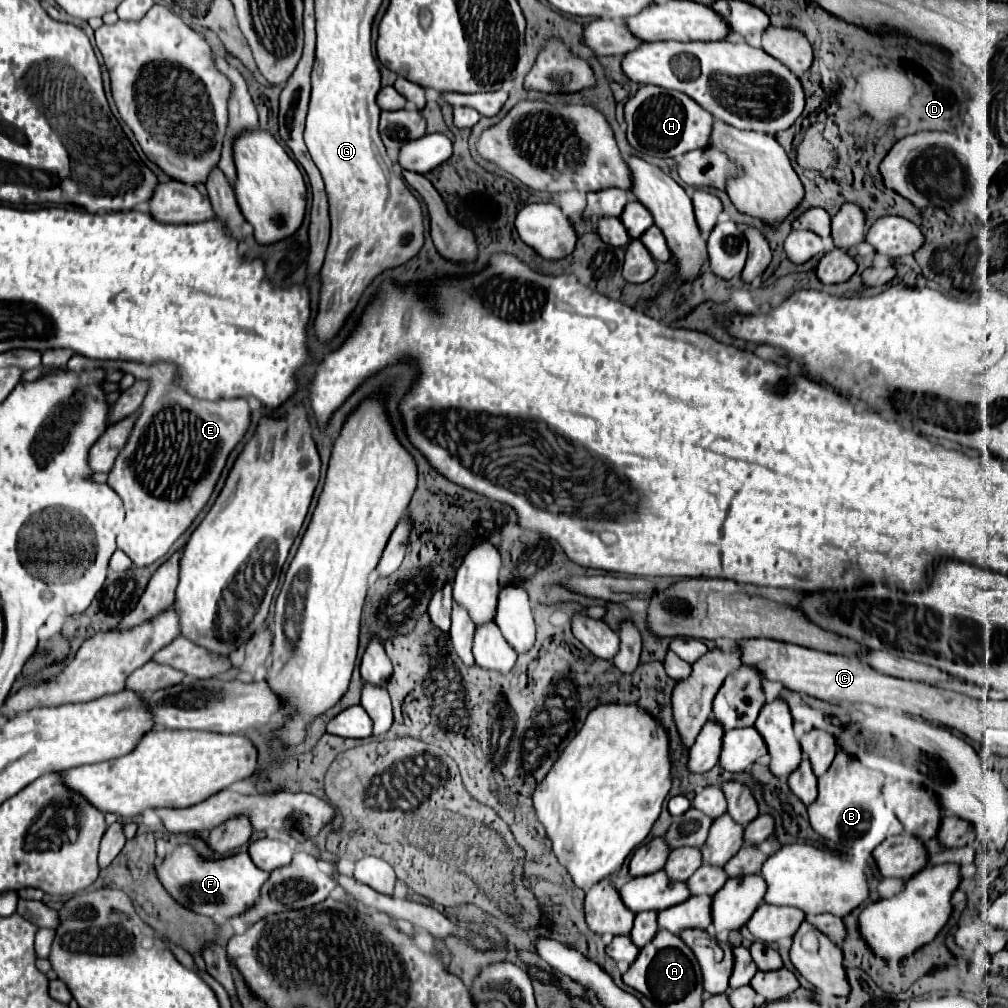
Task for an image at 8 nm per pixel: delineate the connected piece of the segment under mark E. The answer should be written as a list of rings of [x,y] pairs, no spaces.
[[[74,355],[68,361],[68,369],[74,373],[80,373],[82,369],[122,371],[134,375],[136,381],[148,383],[148,391],[138,409],[132,433],[108,473],[108,487],[120,495],[120,503],[126,510],[123,514],[122,508],[122,515],[118,517],[118,524],[121,517],[123,523],[116,538],[117,548],[122,549],[136,567],[148,567],[168,553],[174,541],[194,523],[198,513],[208,503],[228,455],[244,439],[250,427],[250,407],[244,399],[208,403],[190,397],[186,391],[180,391],[180,387],[172,387],[172,367],[152,367],[152,371],[148,371],[150,367],[136,367],[136,363],[92,363],[82,355]]]

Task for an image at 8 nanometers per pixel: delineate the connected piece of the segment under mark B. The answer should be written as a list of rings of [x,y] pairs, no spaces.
[[[838,751],[832,767],[818,779],[816,803],[808,807],[812,829],[830,843],[840,845],[840,849],[858,863],[868,863],[874,847],[886,837],[902,833],[900,821],[894,819],[892,811],[880,801],[882,781],[884,775],[880,771],[872,771],[844,751]]]

